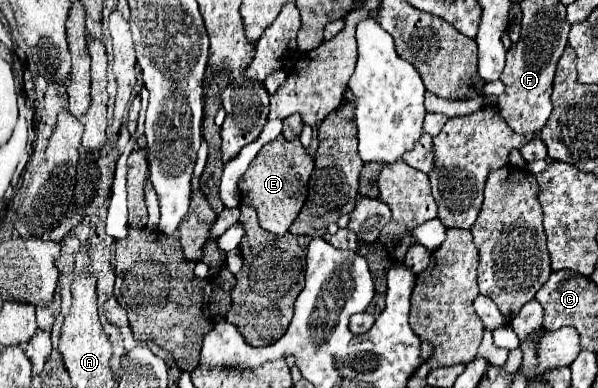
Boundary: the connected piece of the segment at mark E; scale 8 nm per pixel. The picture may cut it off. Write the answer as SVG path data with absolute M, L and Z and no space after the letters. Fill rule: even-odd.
M280 135L258 151L248 171L240 177L238 189L242 203L252 205L256 209L260 225L266 231L282 237L288 231L288 227L294 223L306 201L306 193L308 193L306 185L312 169L314 169L314 159L306 153L306 149L298 143L298 139L286 141Z

